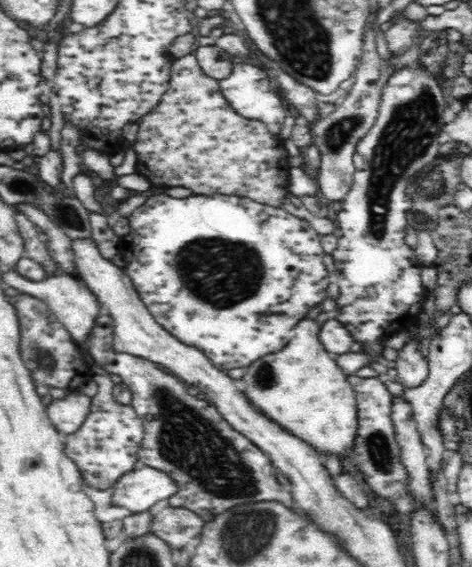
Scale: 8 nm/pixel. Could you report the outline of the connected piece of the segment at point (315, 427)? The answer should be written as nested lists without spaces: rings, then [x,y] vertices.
[[[305,317],[295,325],[293,330],[294,336],[285,348],[281,348],[275,354],[263,356],[261,360],[247,367],[245,382],[249,388],[245,390],[247,392],[245,395],[255,402],[253,406],[257,406],[257,410],[261,408],[262,414],[281,424],[290,434],[305,440],[313,448],[347,454],[347,448],[351,448],[353,439],[356,438],[358,427],[356,392],[349,384],[350,376],[342,371],[335,358],[331,358],[330,352],[327,352],[321,344],[319,340],[321,326],[317,319]]]

